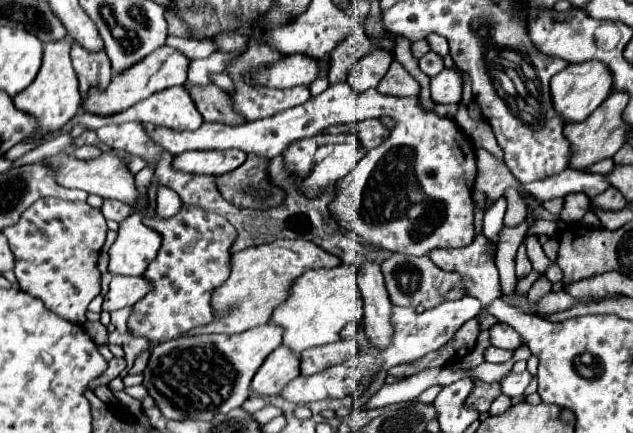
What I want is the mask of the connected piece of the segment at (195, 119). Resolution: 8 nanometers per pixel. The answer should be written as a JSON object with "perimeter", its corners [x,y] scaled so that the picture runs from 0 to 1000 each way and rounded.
{"perimeter":[[[273,201],[258,206],[254,215],[242,215],[242,224],[220,233],[216,242],[179,266],[175,275],[182,284],[213,275],[223,284],[242,284],[248,293],[264,293],[273,303],[308,303],[321,284],[321,270],[314,266],[292,201]]]}

